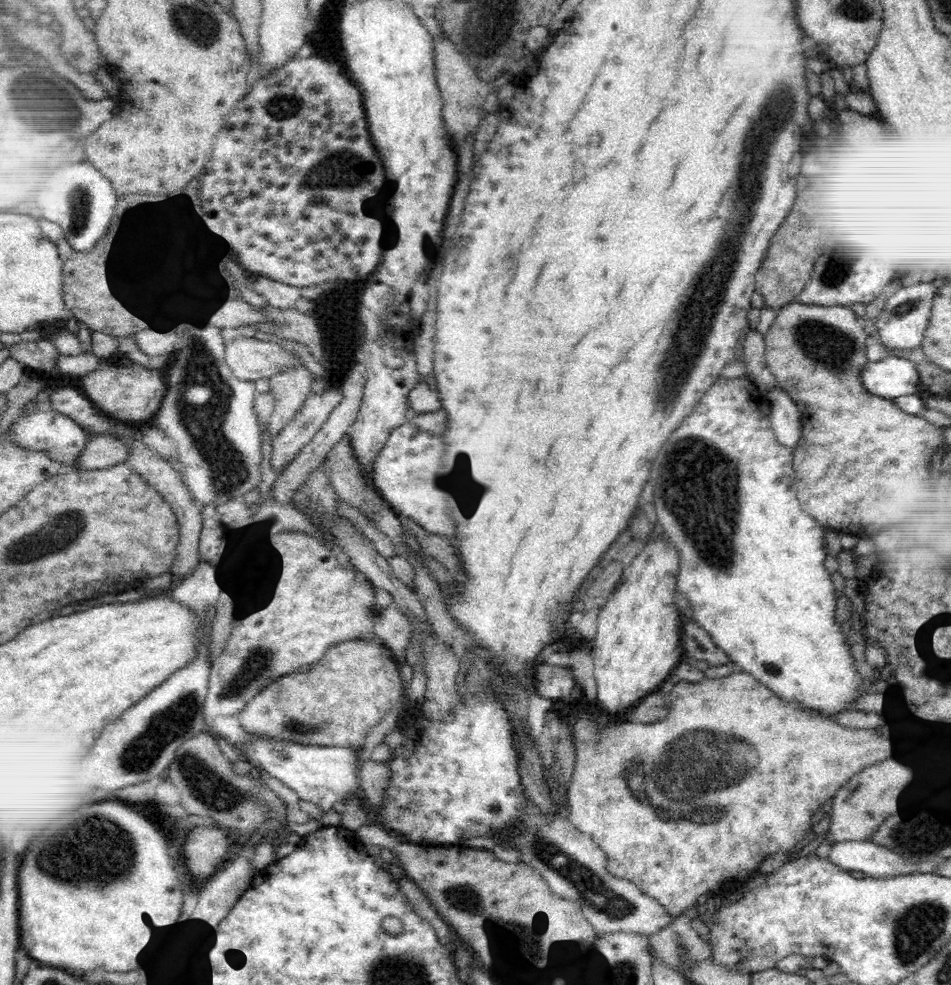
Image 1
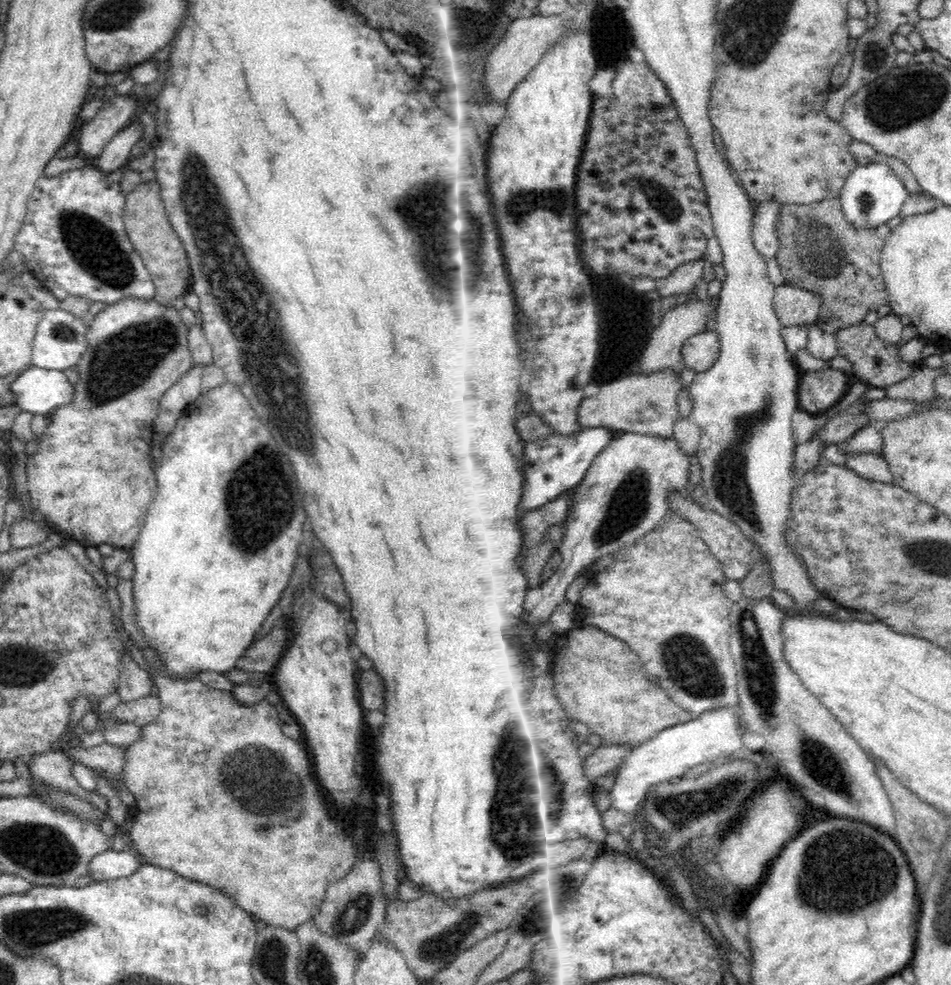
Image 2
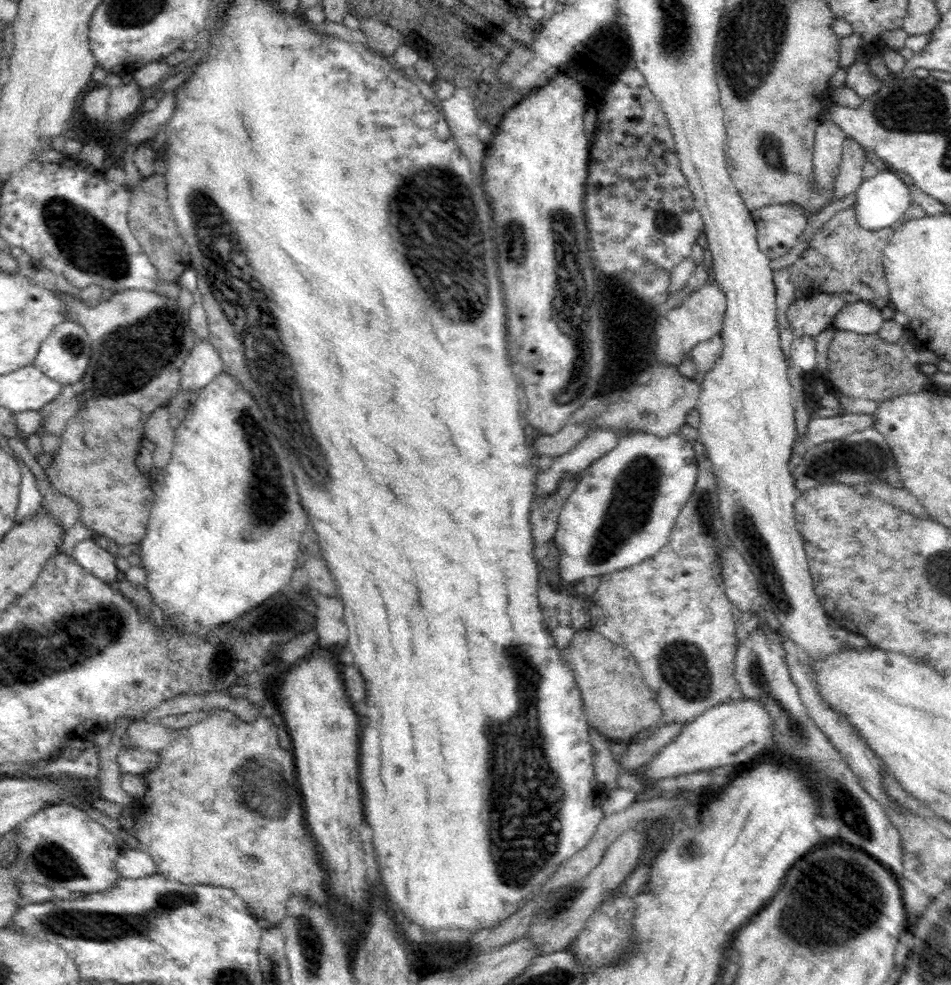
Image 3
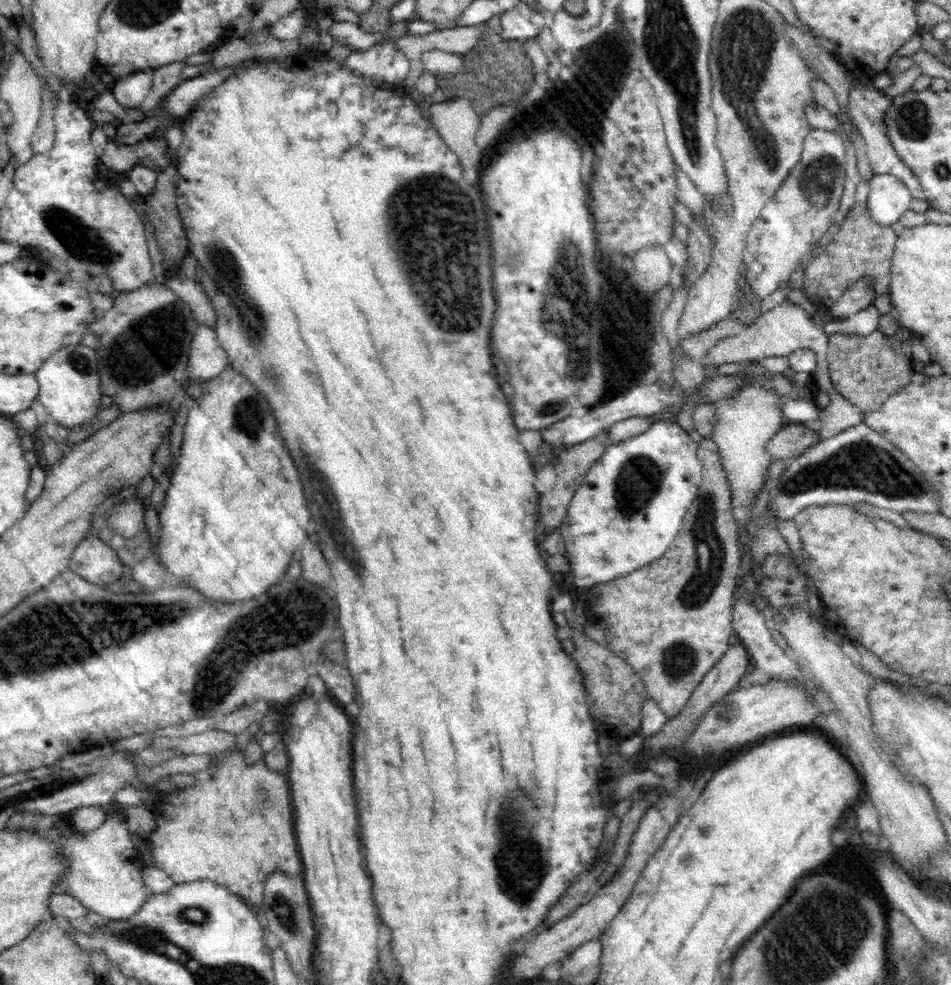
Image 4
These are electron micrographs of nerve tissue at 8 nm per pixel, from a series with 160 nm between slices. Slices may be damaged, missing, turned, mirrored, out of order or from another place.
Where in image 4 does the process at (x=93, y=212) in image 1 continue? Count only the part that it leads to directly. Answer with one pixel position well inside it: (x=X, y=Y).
(x=889, y=200)

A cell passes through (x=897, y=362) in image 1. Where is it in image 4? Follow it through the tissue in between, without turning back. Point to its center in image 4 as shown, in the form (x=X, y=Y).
(x=10, y=394)

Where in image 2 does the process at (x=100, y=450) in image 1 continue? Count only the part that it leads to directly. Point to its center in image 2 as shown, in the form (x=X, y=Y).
(x=872, y=467)

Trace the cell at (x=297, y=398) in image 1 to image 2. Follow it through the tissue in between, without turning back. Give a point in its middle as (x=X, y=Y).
(x=681, y=323)

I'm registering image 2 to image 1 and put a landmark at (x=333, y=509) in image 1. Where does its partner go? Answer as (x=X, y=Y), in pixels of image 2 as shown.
(x=616, y=504)

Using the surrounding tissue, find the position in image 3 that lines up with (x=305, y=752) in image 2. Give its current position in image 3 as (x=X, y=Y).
(x=304, y=747)

